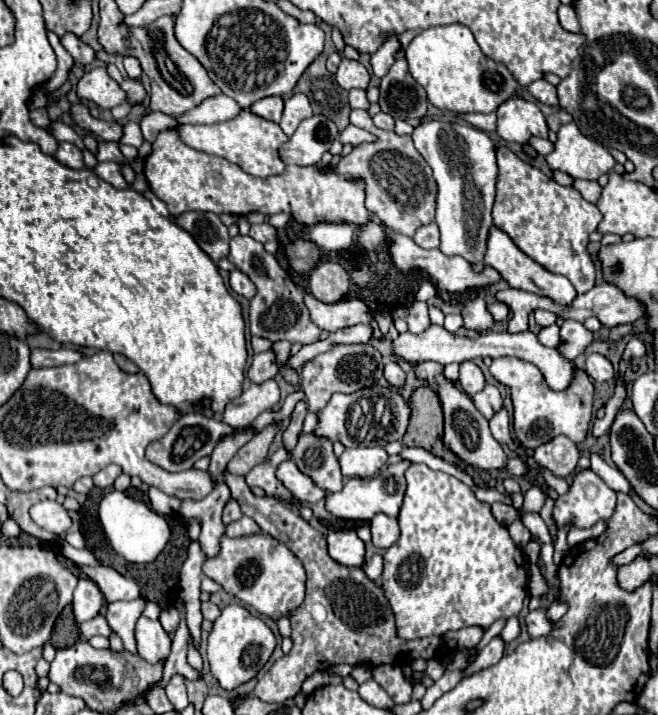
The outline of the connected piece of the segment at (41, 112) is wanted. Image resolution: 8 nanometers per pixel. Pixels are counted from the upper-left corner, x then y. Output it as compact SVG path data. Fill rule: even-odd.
M39 108L39 110L33 110L31 112L31 122L39 128L47 128L51 124L49 120L49 114L47 114L47 108Z

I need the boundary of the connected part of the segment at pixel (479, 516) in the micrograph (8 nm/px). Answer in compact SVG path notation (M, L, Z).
M413 464L407 472L407 492L399 512L399 540L385 552L385 568L381 574L381 586L389 606L395 614L397 636L405 640L423 636L441 636L465 626L479 626L487 630L501 618L519 616L523 600L527 596L527 564L523 552L513 544L507 528L499 524L489 504L477 502L475 492L459 478L445 472L435 472L425 464Z

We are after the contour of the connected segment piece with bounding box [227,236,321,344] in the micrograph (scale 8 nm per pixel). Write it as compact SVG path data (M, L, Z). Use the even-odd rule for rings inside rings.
M235 236L231 238L227 260L235 264L235 268L245 272L257 286L257 294L249 304L249 330L253 336L261 336L271 342L289 340L299 344L311 344L321 336L321 330L309 320L309 312L303 304L305 290L295 286L289 274L279 266L275 256L263 250L263 244L255 242L251 236Z

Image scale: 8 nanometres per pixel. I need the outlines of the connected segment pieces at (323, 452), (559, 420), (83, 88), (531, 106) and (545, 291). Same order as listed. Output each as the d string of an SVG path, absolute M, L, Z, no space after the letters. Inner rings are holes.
M313 434L301 436L297 446L293 448L293 462L303 474L313 480L315 486L323 488L327 494L343 488L339 462L329 440L317 440L317 436Z
M511 356L495 358L489 370L497 382L505 384L511 390L511 400L515 406L513 432L525 448L533 450L539 444L545 444L559 434L571 438L573 442L585 440L589 432L589 422L593 416L593 384L581 368L575 368L577 372L571 380L571 386L565 388L563 392L551 390L541 370L535 364L529 364L519 358L511 358Z
M93 68L85 72L77 82L77 96L81 100L95 102L101 108L113 108L125 102L125 92L115 80L109 78L105 68Z
M513 96L497 108L497 134L503 140L525 144L531 136L547 138L547 132L545 116L535 102Z
M491 228L489 232L489 240L487 240L487 252L485 252L485 264L495 268L501 278L515 290L525 290L525 292L531 292L531 294L537 294L537 296L547 296L551 298L555 304L559 306L569 306L575 296L577 296L577 290L573 288L573 284L565 278L565 276L559 276L559 274L553 274L549 270L545 270L541 264L537 264L535 260L531 260L529 256L525 256L515 244L513 240L509 240L509 236L505 236L505 232L501 232L499 228Z

